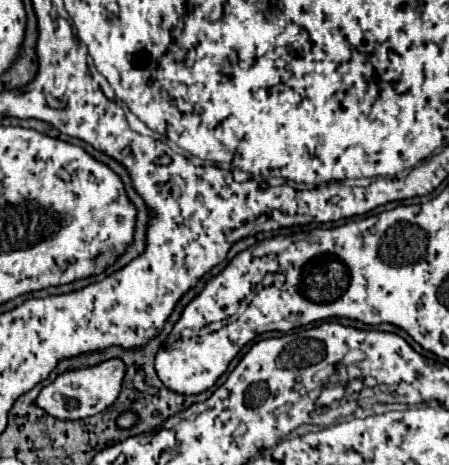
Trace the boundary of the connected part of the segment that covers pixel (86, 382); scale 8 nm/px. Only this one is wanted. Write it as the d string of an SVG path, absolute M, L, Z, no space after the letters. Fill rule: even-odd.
M119 358L99 362L97 366L65 370L49 386L45 386L39 392L37 404L47 414L51 414L53 418L59 418L59 420L77 420L77 418L95 416L97 412L101 412L103 408L109 408L117 400L117 396L121 394L125 372L127 372L127 366Z

